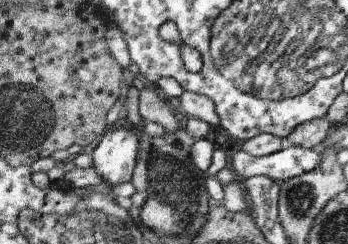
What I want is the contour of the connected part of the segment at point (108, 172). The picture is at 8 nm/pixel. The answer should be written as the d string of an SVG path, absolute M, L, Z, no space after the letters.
M109 127L105 130L91 155L91 168L107 187L131 181L138 152L138 129L114 129Z

